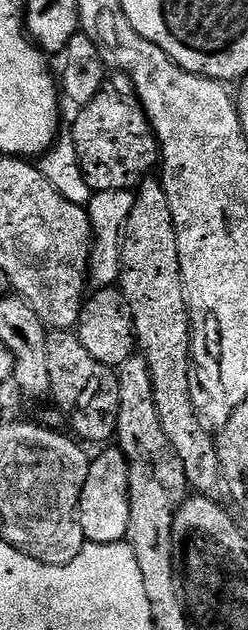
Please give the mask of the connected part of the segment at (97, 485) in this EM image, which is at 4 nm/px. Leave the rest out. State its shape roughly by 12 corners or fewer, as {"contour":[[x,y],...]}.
{"contour":[[117,448],[93,455],[78,505],[87,543],[125,539],[128,464]]}

